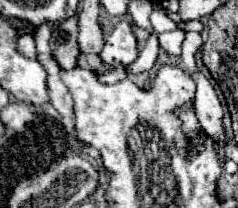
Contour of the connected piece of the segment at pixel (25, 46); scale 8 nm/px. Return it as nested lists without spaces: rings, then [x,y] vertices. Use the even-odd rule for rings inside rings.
[[[22,34],[16,42],[16,50],[26,58],[36,58],[36,42],[32,34]]]

